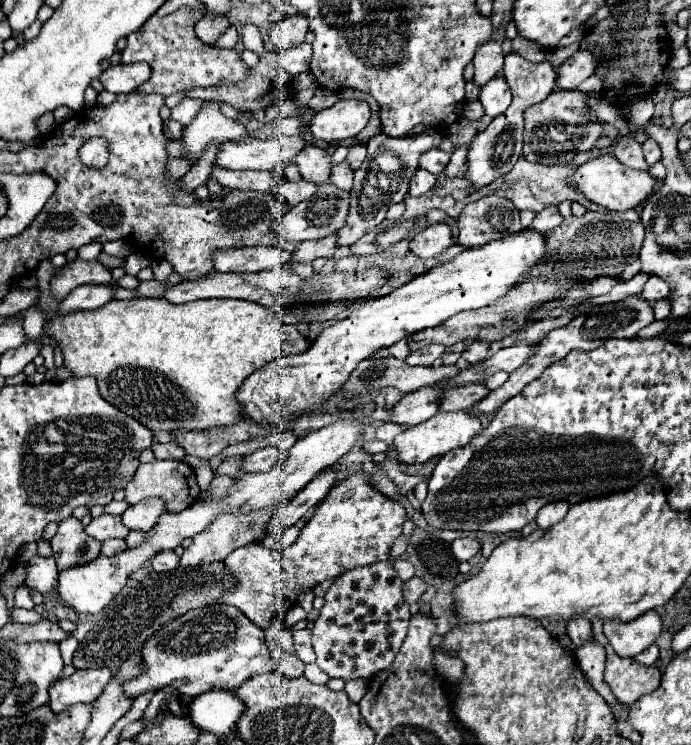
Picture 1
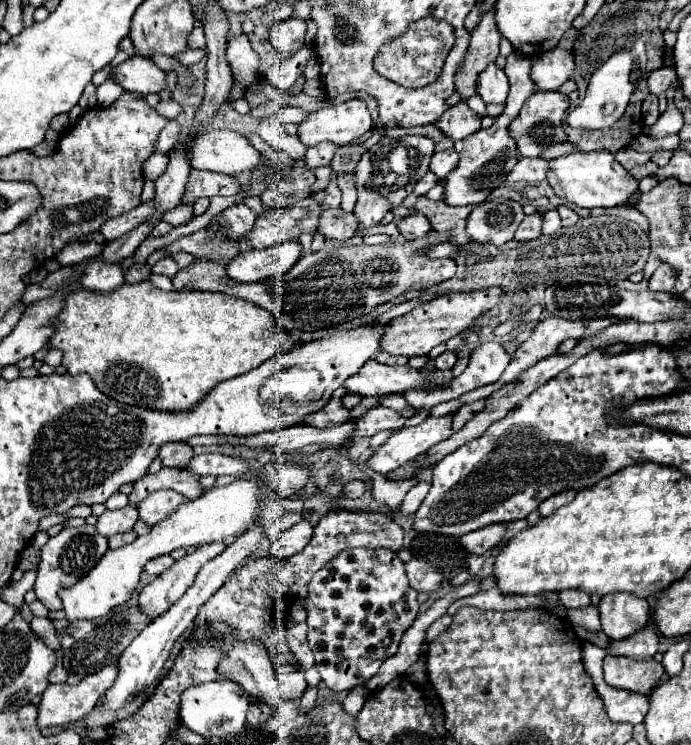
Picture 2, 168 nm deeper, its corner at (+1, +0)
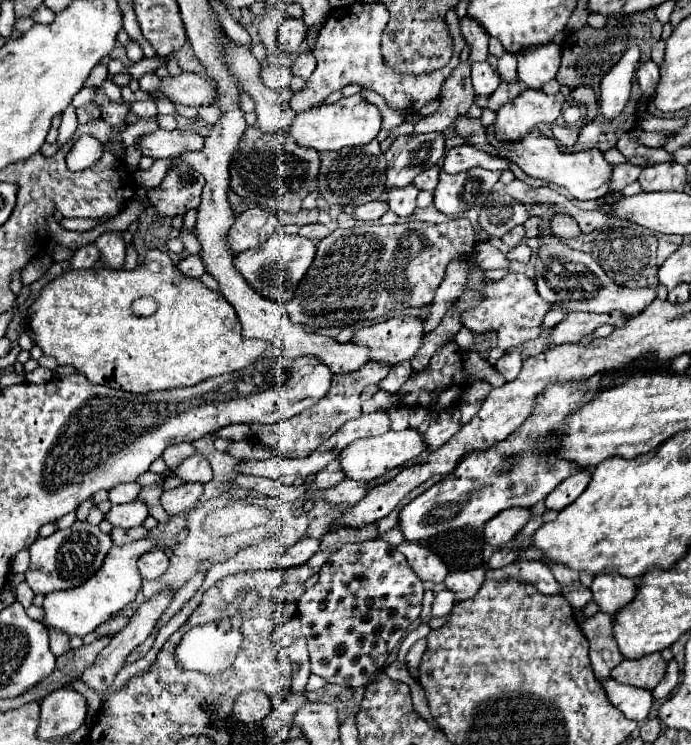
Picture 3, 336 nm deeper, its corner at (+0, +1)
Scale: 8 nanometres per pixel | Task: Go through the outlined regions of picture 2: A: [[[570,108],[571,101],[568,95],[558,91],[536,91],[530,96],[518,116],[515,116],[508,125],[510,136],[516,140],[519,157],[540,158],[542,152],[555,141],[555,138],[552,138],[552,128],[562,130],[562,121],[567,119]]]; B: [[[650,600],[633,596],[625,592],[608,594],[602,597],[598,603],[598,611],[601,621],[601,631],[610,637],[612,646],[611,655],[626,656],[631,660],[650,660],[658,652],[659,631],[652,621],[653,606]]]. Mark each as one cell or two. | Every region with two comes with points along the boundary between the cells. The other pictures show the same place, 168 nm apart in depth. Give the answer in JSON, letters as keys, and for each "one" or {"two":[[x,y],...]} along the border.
{"A":"one","B":{"two":[[651,619],[641,630],[636,631],[626,639],[612,641]]}}

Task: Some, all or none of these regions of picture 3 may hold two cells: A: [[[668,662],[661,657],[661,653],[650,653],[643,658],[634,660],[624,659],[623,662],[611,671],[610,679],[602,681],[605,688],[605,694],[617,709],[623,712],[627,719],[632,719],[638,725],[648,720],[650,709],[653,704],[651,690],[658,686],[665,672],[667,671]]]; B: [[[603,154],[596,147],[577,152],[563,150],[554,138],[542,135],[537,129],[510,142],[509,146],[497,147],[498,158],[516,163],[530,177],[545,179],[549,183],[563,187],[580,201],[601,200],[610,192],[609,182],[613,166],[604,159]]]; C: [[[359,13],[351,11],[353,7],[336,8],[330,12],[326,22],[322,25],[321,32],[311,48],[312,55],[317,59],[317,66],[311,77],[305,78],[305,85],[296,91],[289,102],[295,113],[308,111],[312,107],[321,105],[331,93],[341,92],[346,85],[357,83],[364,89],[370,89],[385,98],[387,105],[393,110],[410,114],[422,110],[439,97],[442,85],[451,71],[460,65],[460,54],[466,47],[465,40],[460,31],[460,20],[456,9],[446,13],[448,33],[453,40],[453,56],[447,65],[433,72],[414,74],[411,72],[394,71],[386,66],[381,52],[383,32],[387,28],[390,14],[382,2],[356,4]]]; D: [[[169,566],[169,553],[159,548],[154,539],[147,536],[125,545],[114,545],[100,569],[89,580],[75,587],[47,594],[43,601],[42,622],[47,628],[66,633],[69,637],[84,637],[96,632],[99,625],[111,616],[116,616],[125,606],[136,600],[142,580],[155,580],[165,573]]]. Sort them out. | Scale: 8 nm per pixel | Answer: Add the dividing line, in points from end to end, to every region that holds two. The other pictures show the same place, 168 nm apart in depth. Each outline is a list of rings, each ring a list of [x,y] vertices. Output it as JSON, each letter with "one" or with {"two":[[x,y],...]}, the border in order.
{"A":{"two":[[610,678],[613,677],[618,682],[650,691]]},"B":"one","C":"one","D":{"two":[[156,546],[147,550],[136,562],[142,579]]}}

